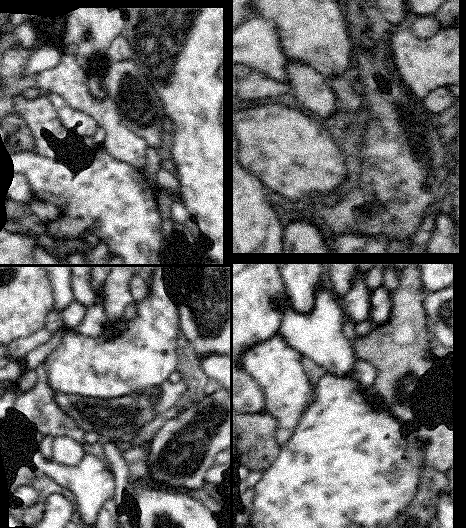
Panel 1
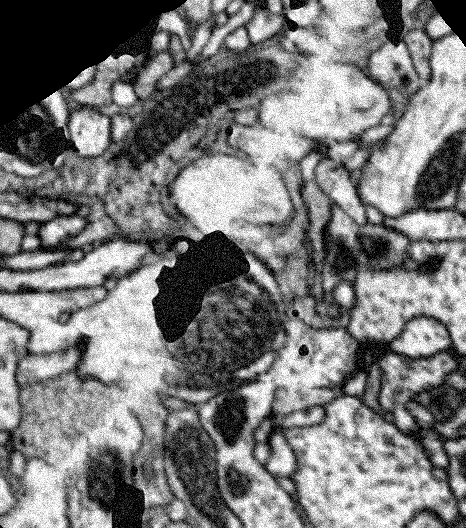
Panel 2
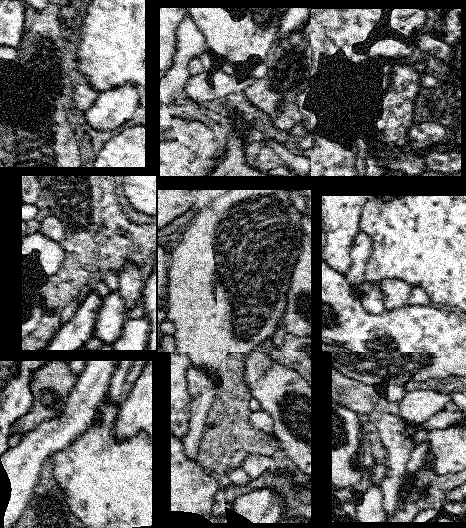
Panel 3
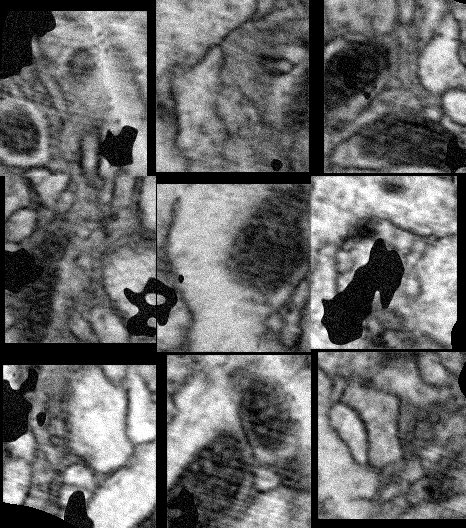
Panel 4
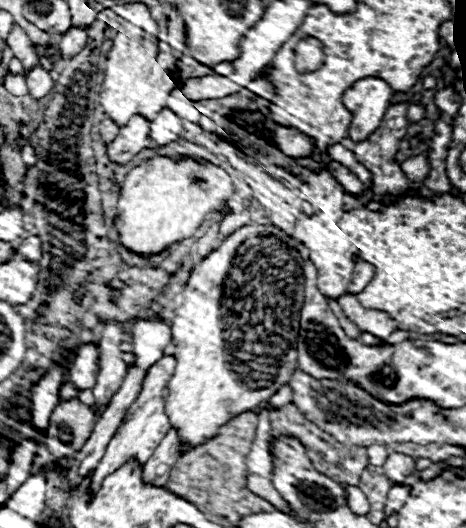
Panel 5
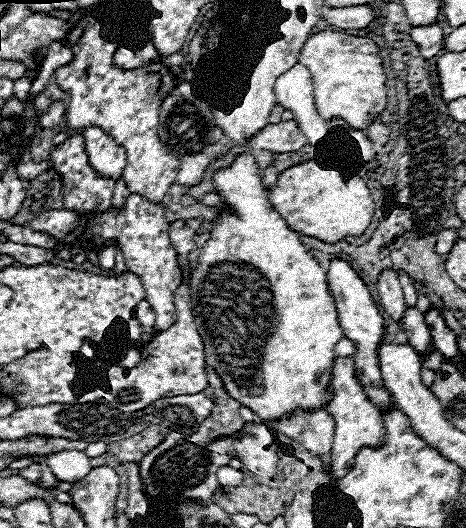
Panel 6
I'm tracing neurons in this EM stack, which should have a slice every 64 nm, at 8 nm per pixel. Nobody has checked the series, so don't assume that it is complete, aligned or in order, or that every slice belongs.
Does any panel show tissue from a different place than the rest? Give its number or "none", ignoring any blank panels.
none

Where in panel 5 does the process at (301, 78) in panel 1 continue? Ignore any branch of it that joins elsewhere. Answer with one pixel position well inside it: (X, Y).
(136, 135)

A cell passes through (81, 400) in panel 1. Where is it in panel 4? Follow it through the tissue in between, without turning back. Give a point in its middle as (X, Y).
(399, 138)

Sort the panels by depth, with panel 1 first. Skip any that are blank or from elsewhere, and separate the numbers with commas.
1, 4, 6, 3, 2, 5

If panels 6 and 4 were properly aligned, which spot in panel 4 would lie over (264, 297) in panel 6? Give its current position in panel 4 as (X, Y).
(236, 248)

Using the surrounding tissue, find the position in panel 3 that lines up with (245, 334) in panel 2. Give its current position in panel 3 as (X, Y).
(273, 233)

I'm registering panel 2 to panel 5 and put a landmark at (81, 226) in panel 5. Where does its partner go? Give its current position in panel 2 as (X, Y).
(155, 148)

